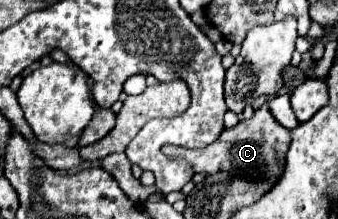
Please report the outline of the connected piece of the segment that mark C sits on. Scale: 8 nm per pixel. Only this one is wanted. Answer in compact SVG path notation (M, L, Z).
M265 102L261 108L253 112L251 118L241 120L233 128L225 128L221 136L205 146L205 148L181 148L181 146L163 146L163 152L169 158L179 158L191 164L195 174L205 174L211 176L215 172L227 172L237 178L247 178L247 180L269 180L269 178L281 178L283 166L279 164L279 158L283 158L291 146L291 132L277 124L269 110L269 102Z

